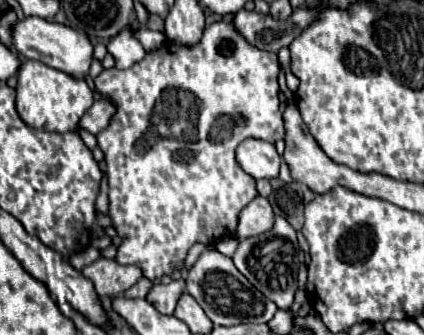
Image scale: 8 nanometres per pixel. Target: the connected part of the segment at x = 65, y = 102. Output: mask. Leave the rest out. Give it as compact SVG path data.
M24 60L16 76L16 110L18 116L32 128L48 132L76 130L78 120L94 102L94 92L88 88L86 82L78 82L78 78L70 78L70 74L62 74L62 70L54 70L42 62Z

